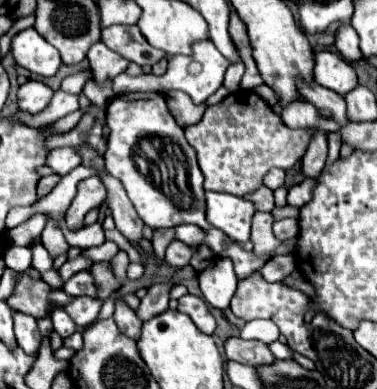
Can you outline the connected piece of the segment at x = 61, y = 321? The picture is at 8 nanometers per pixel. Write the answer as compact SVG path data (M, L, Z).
M56 309L50 319L52 319L52 323L54 323L54 331L56 331L62 339L70 337L70 335L76 331L74 321L68 317L68 313L66 313L64 309Z

